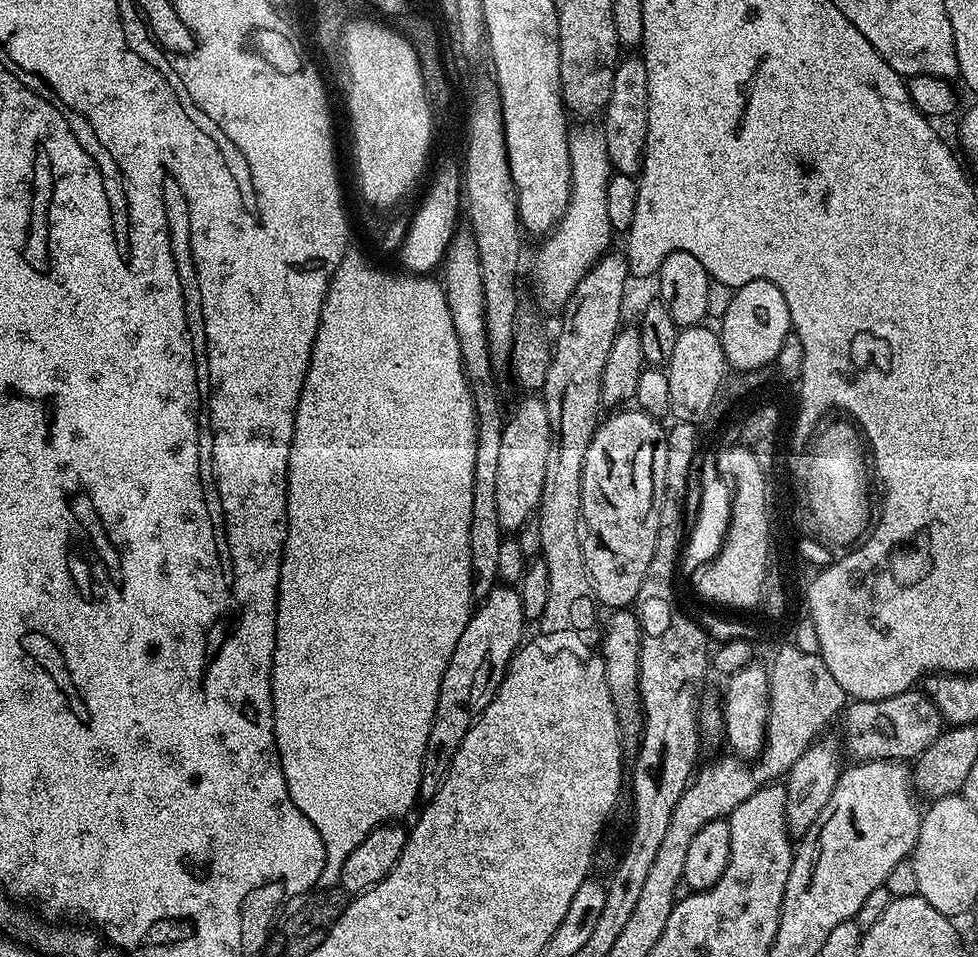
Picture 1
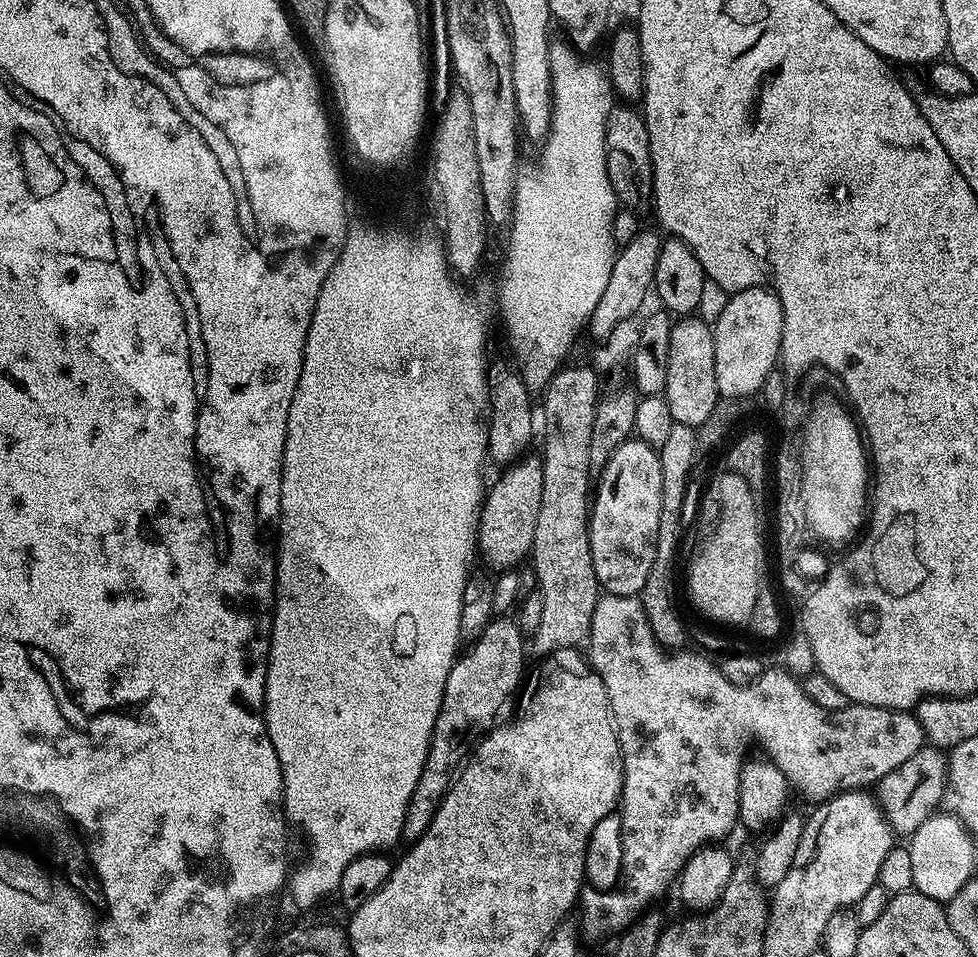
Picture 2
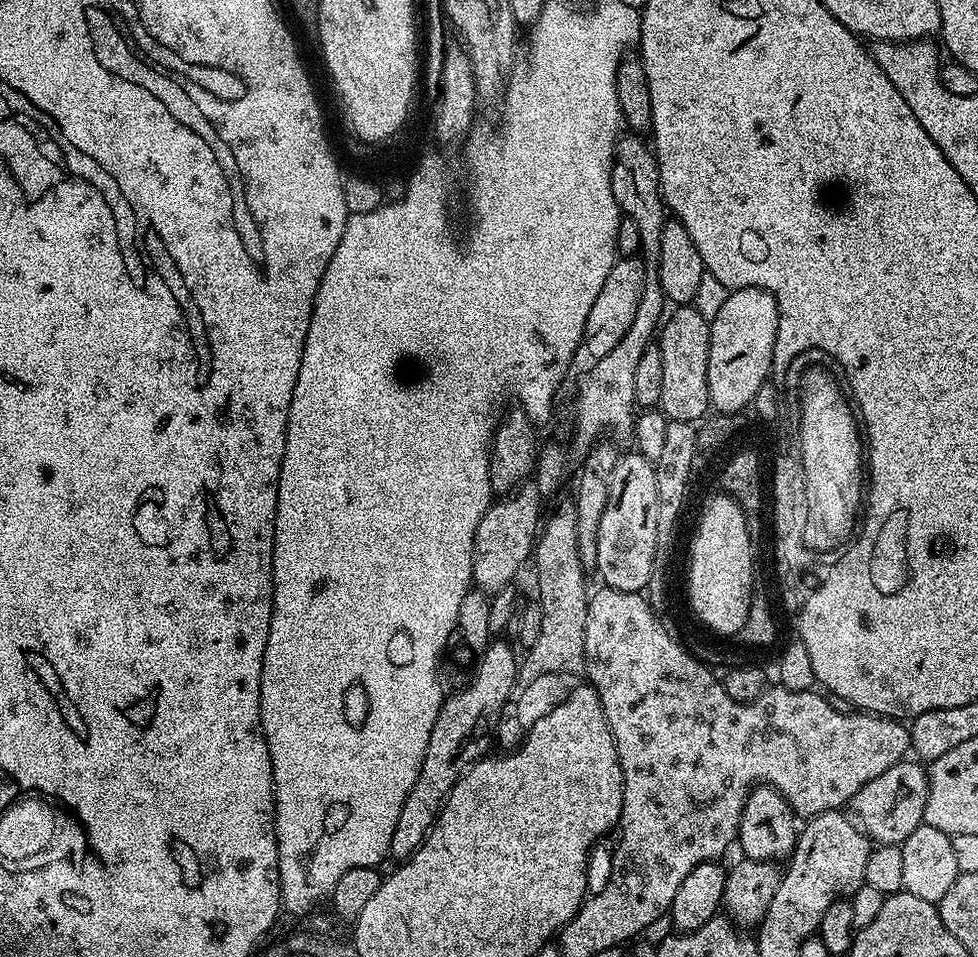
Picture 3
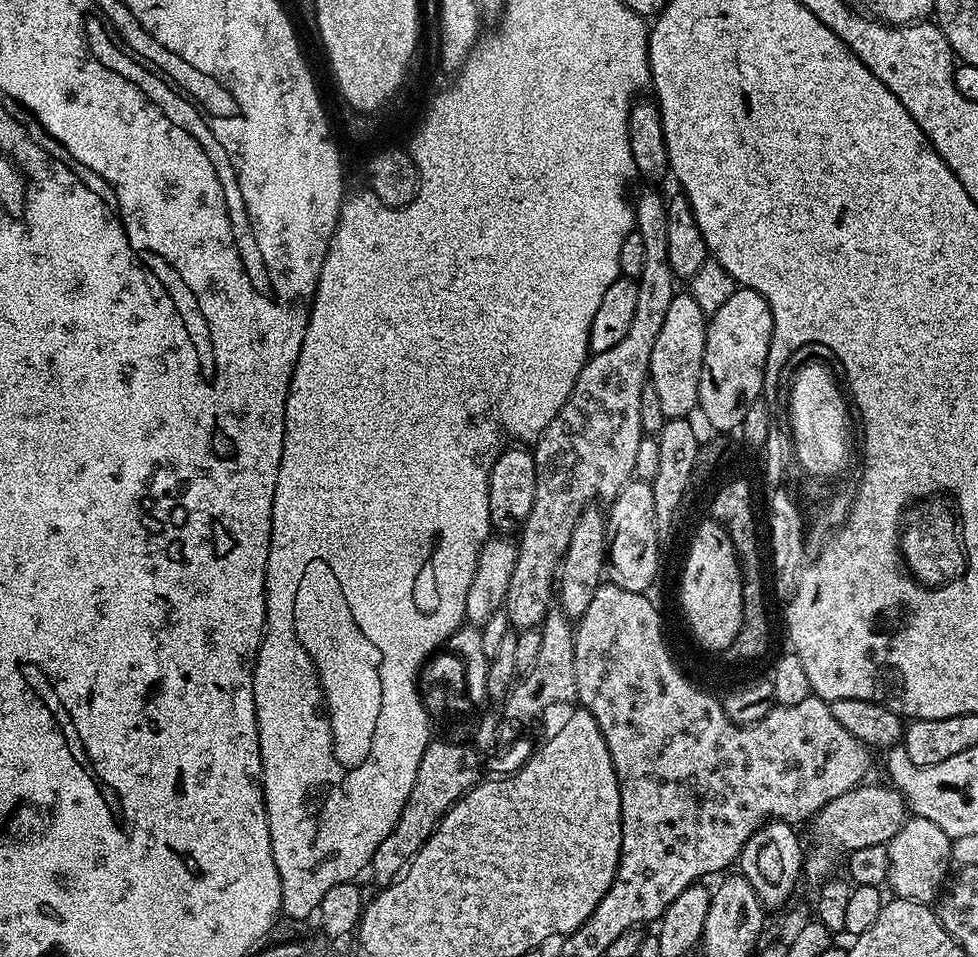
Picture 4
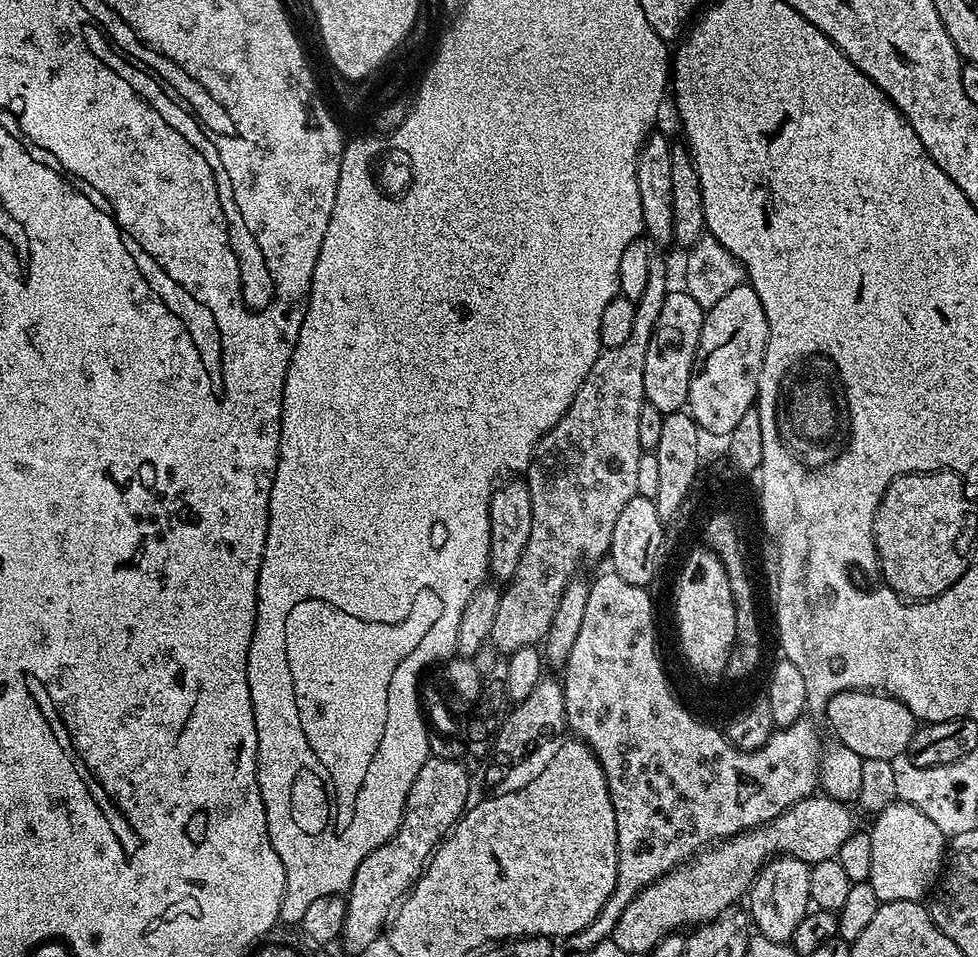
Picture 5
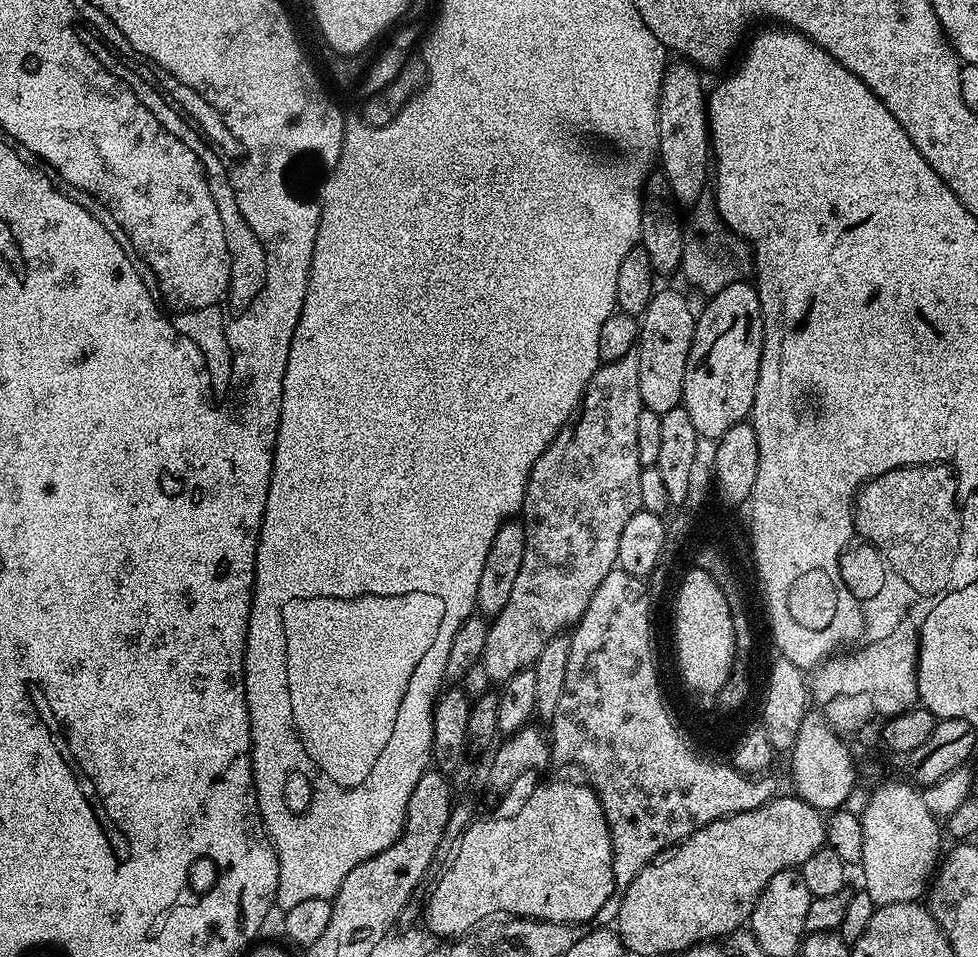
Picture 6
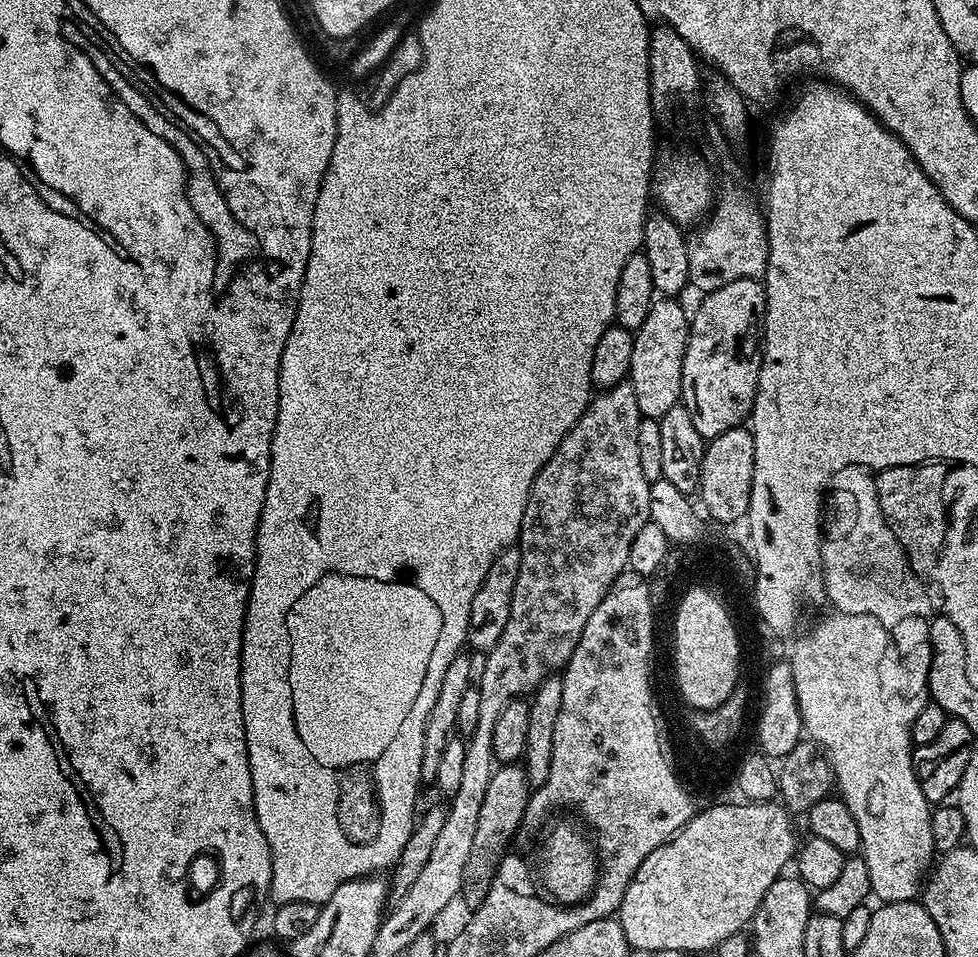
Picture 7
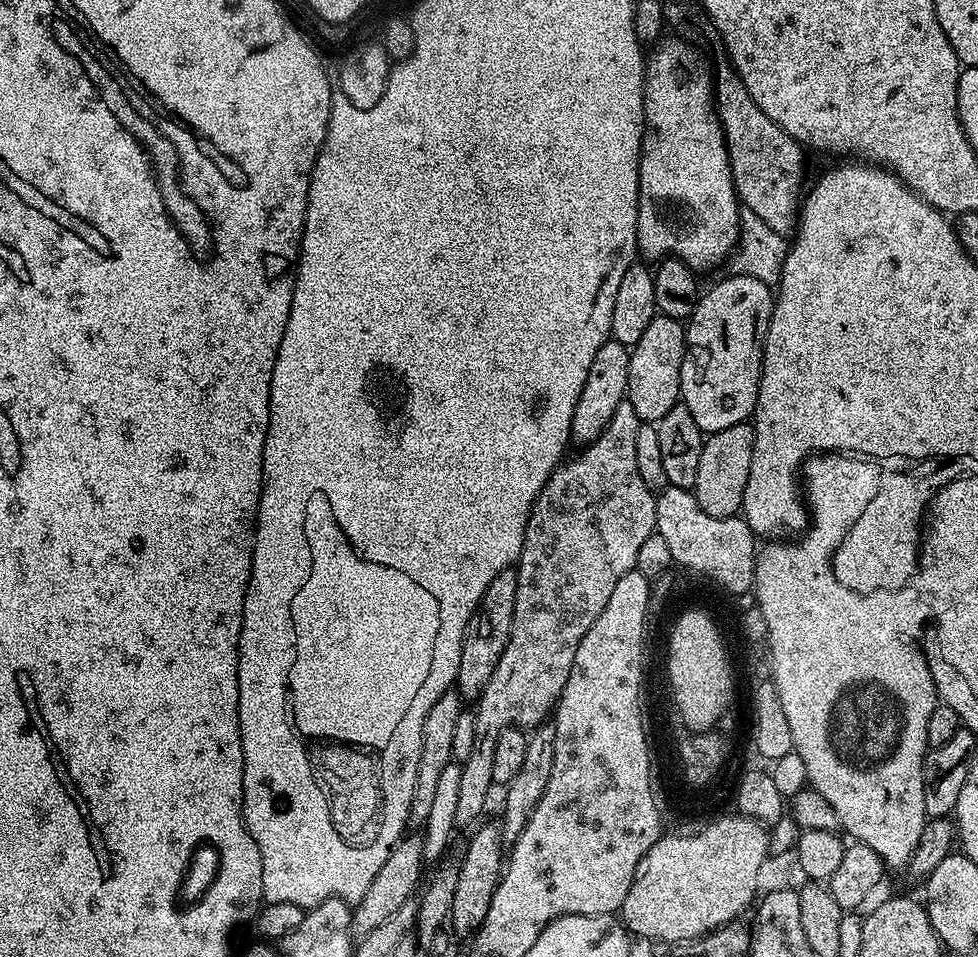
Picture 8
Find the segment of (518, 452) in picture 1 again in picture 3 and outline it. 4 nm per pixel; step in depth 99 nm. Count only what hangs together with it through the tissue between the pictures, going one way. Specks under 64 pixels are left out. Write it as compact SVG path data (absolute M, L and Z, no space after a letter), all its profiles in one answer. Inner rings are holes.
M525 482L515 492L497 499L482 514L482 522L478 522L478 530L474 534L474 546L472 547L472 584L482 592L495 594L513 583L512 579L524 568L524 563L529 563L534 552L534 545L538 535L538 529L542 524L540 516L540 499L542 493L535 483Z

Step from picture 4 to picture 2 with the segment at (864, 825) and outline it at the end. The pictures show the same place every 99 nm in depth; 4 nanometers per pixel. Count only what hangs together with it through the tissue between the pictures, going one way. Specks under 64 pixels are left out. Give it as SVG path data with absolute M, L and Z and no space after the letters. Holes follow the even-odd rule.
M925 746L918 750L918 754L906 758L898 770L890 770L890 774L880 779L878 799L897 837L912 837L922 822L937 815L944 803L944 788L948 784L948 759L941 749Z

